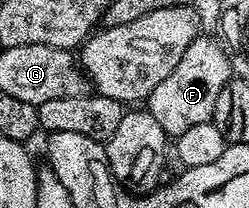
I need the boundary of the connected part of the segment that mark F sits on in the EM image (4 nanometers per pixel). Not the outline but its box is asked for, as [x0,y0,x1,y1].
[147,36,231,136]

